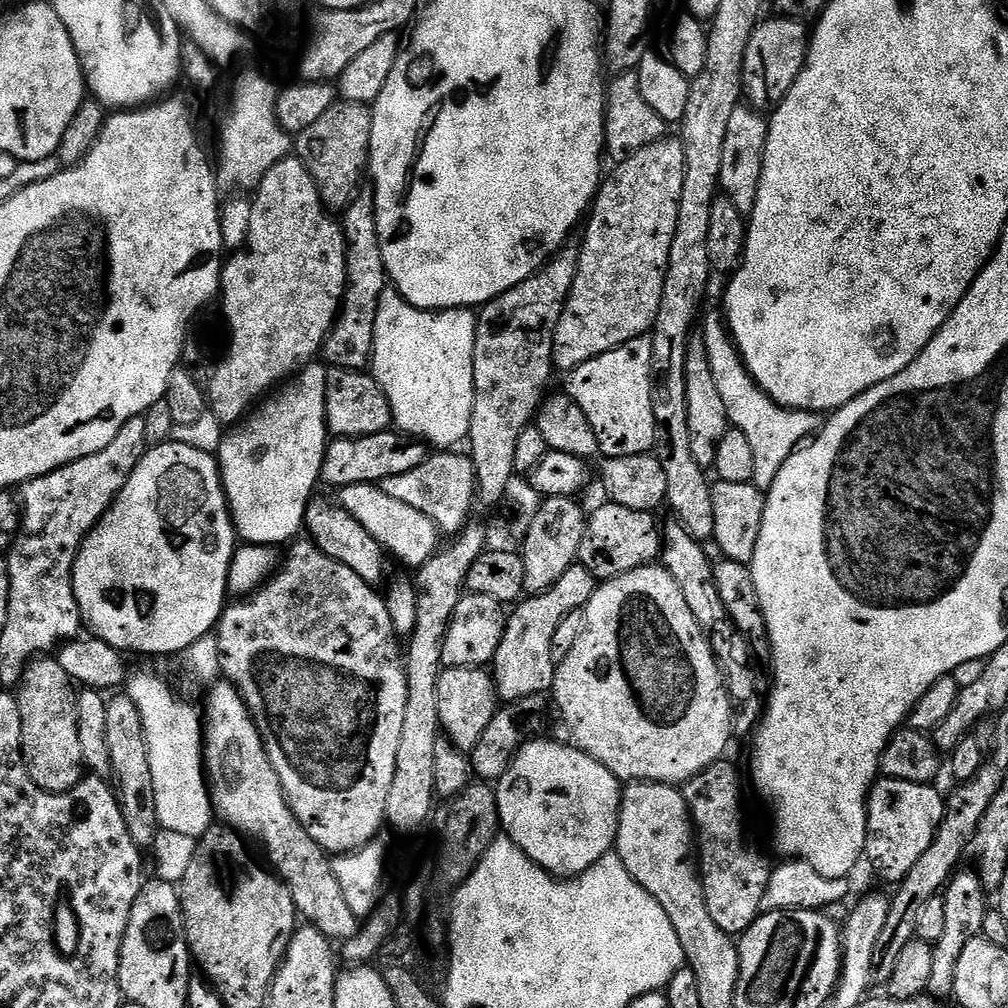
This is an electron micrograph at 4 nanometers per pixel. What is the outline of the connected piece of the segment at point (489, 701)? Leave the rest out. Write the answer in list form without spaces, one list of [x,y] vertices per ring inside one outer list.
[[[487,667],[444,668],[438,678],[438,714],[443,735],[458,750],[469,754],[476,751],[482,733],[490,726],[498,707],[496,682]]]

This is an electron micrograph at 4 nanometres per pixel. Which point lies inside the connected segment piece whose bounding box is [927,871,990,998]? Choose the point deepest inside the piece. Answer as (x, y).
(965, 898)

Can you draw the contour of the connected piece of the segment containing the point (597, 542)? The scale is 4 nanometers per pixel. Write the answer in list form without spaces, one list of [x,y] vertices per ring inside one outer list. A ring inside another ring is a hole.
[[[604,502],[587,517],[578,563],[600,582],[635,571],[638,567],[655,565],[662,556],[662,528],[658,520],[656,524],[655,518],[651,512]]]

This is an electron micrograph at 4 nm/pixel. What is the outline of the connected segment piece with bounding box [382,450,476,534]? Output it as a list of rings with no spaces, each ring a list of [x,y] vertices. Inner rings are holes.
[[[440,450],[429,455],[426,470],[398,474],[398,478],[386,478],[382,487],[390,498],[398,498],[398,502],[406,502],[406,506],[414,506],[414,510],[422,510],[433,520],[441,533],[459,534],[464,529],[468,507],[474,504],[476,490],[476,471],[472,465],[471,455],[459,456],[456,450]]]

